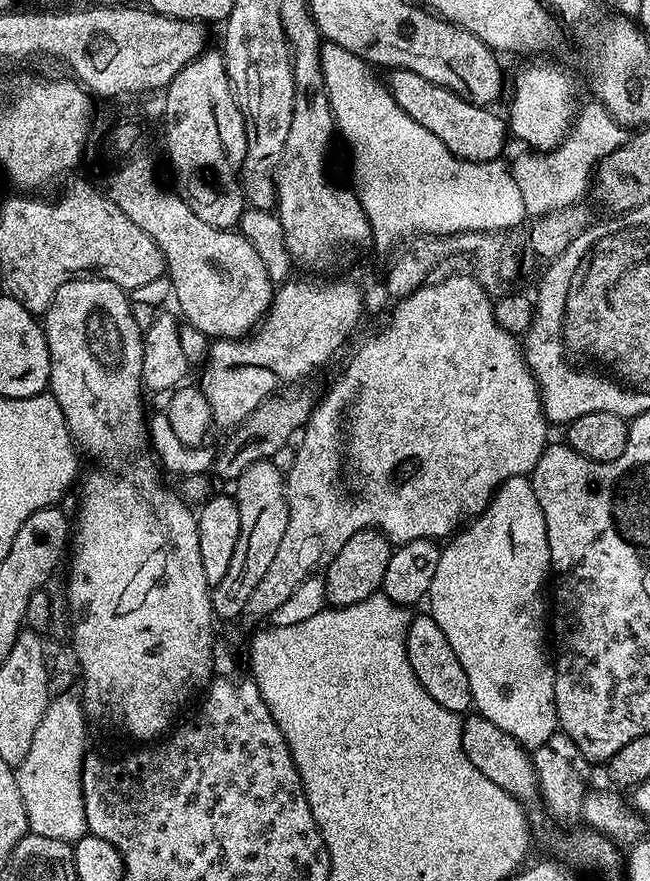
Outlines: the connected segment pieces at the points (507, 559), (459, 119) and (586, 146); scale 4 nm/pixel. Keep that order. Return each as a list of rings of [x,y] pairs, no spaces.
[[[515,476],[500,485],[500,488],[492,495],[487,510],[480,513],[469,524],[472,525],[469,528],[467,526],[461,527],[440,549],[438,570],[434,573],[434,582],[430,582],[430,590],[426,597],[427,611],[434,618],[434,622],[438,622],[442,634],[446,634],[454,654],[458,654],[458,662],[462,662],[462,670],[466,670],[466,679],[470,682],[472,708],[479,715],[485,716],[490,722],[494,722],[494,726],[498,726],[498,730],[506,730],[506,734],[513,736],[518,743],[524,745],[525,749],[533,750],[542,746],[548,738],[558,732],[558,714],[554,702],[556,669],[550,659],[550,624],[548,621],[550,604],[546,599],[546,585],[550,580],[552,563],[550,562],[550,550],[546,538],[546,518],[542,518],[542,506],[538,506],[538,498],[534,494],[531,479],[528,476]]]
[[[391,69],[387,73],[386,83],[394,102],[398,102],[398,106],[402,106],[402,110],[406,110],[406,114],[418,122],[418,126],[426,126],[434,138],[442,138],[442,142],[456,156],[474,162],[501,159],[503,152],[500,151],[510,132],[505,117],[495,116],[491,107],[472,104],[446,86],[438,86],[422,78],[422,74],[414,74],[414,70]]]
[[[590,100],[590,103],[581,105],[563,142],[556,148],[550,151],[524,150],[516,160],[513,159],[510,167],[529,217],[539,218],[579,203],[587,188],[589,191],[596,167],[602,158],[608,157],[624,144],[627,137],[627,129],[599,101]]]

